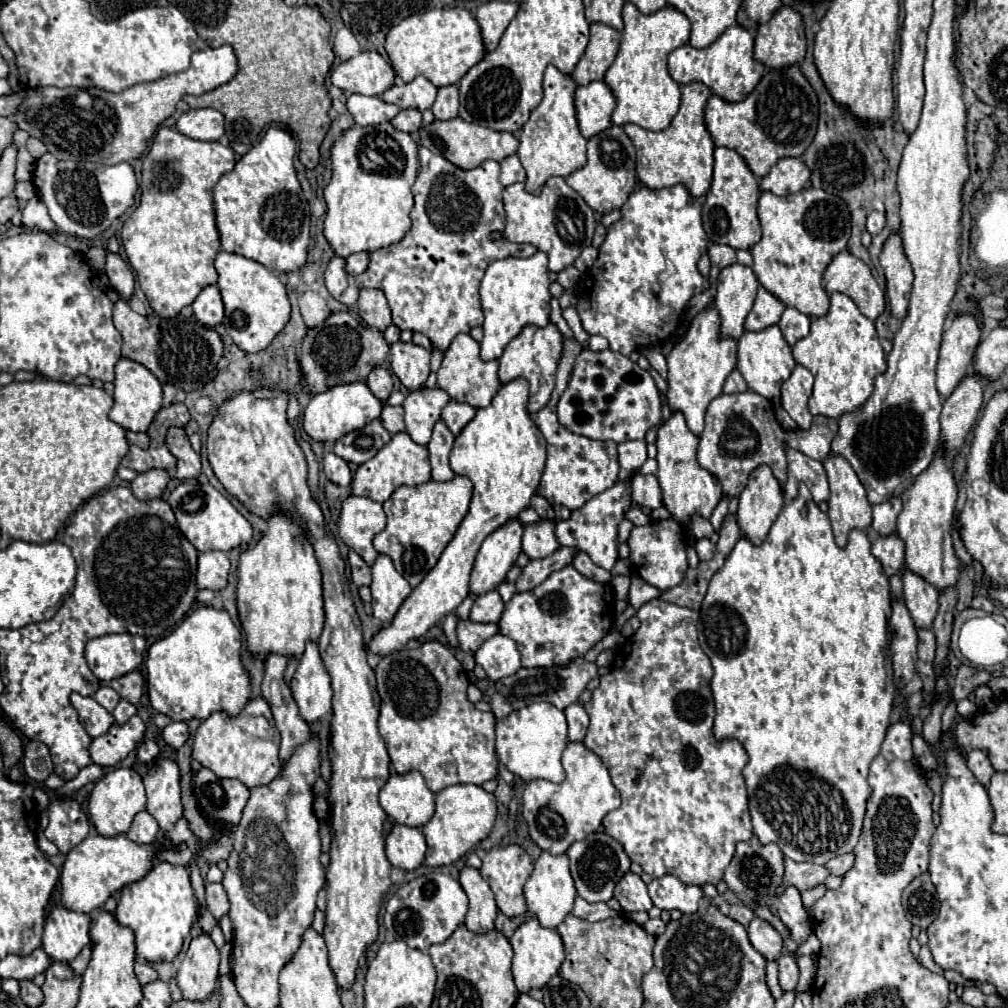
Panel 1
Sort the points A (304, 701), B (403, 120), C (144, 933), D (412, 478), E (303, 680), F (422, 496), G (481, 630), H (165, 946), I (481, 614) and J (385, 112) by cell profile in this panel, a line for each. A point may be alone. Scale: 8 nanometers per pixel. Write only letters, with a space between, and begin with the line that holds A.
A E
B
C H
D
F
G
I
J

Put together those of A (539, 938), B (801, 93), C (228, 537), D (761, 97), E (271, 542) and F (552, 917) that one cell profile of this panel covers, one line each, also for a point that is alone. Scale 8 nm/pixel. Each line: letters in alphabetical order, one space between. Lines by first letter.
A
B D
C
E
F

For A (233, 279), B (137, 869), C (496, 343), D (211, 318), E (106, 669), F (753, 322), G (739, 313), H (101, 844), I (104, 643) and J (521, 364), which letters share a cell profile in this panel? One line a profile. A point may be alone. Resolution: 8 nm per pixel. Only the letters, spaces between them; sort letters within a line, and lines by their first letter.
A
B H
C
D
E I
F
G
J

